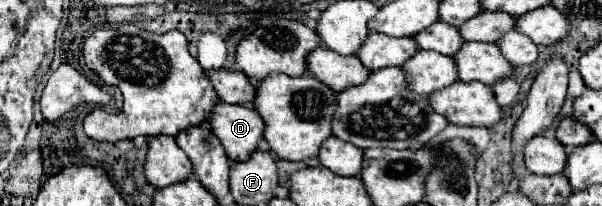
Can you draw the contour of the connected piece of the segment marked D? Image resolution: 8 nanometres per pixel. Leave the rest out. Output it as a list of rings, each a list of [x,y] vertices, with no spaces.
[[[219,104],[209,124],[231,162],[245,162],[257,150],[259,142],[265,140],[265,122],[255,108]]]

